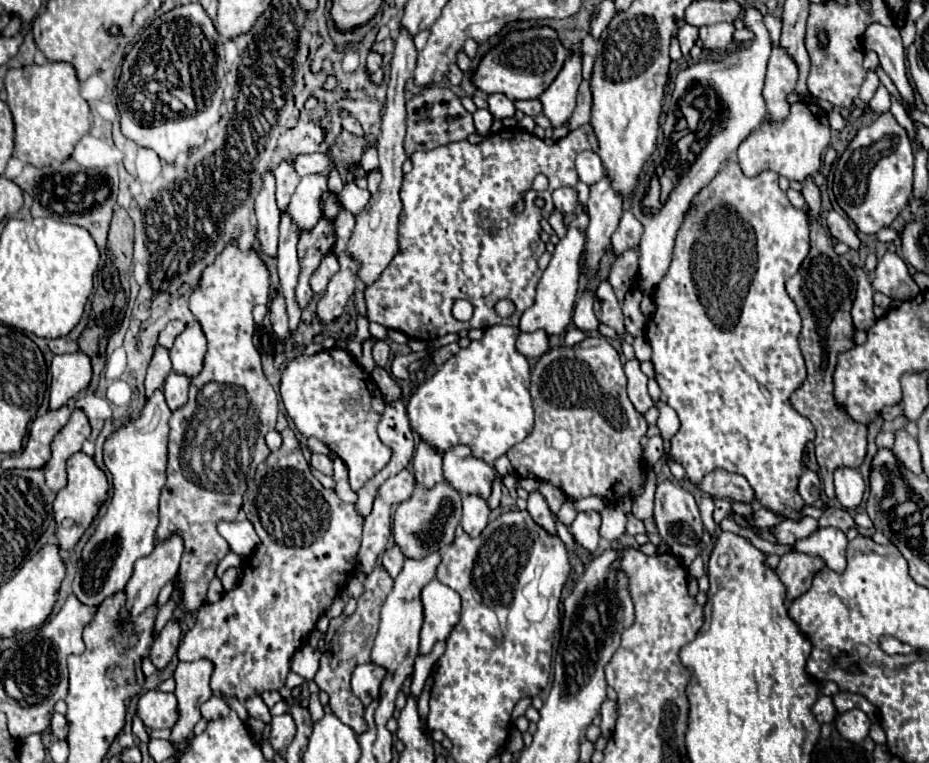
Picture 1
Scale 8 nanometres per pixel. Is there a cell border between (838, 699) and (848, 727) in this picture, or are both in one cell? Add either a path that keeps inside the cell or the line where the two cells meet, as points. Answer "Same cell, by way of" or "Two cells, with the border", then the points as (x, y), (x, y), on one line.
Two cells, with the border (838, 714), (847, 712), (853, 708), (860, 708), (862, 712), (866, 713), (866, 715), (872, 723)

